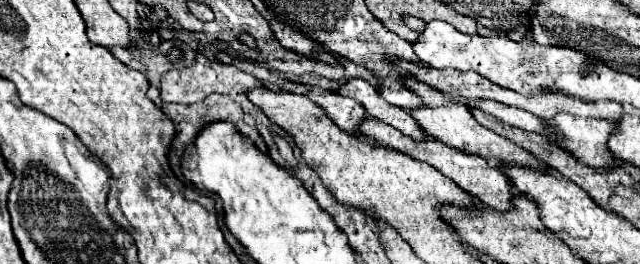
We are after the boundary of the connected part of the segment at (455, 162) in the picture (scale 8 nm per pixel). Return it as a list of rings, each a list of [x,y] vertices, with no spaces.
[[[364,119],[364,121],[360,121],[358,129],[360,129],[362,137],[368,137],[370,141],[374,141],[374,143],[378,143],[382,147],[400,151],[400,153],[404,153],[404,155],[408,155],[408,157],[412,157],[416,161],[430,163],[430,167],[438,169],[442,175],[446,175],[448,179],[452,179],[462,191],[466,191],[474,199],[482,201],[486,207],[492,207],[492,209],[498,209],[498,211],[506,211],[506,207],[510,205],[508,201],[514,197],[514,193],[510,191],[512,185],[502,175],[502,171],[498,167],[488,167],[486,159],[482,159],[478,155],[466,155],[462,151],[454,151],[452,147],[446,147],[444,143],[434,143],[434,139],[412,141],[406,135],[402,135],[400,131],[394,131],[394,127],[382,123],[378,119]]]

